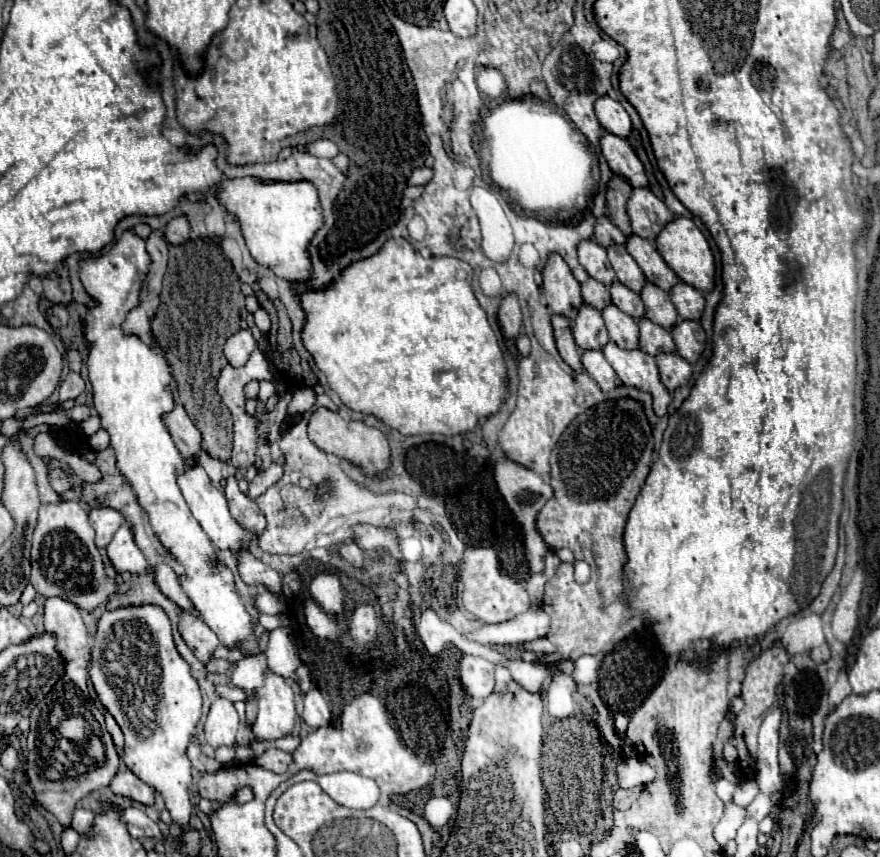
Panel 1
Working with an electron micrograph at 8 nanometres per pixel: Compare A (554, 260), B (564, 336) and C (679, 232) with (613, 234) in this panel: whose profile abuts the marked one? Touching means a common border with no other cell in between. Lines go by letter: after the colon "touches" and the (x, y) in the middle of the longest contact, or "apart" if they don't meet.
A: apart
B: apart
C: apart

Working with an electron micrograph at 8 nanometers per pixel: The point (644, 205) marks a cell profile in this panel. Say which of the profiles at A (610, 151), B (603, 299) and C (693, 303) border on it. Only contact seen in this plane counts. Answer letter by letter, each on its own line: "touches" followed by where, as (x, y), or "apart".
A: touches (639, 187)
B: apart
C: apart

